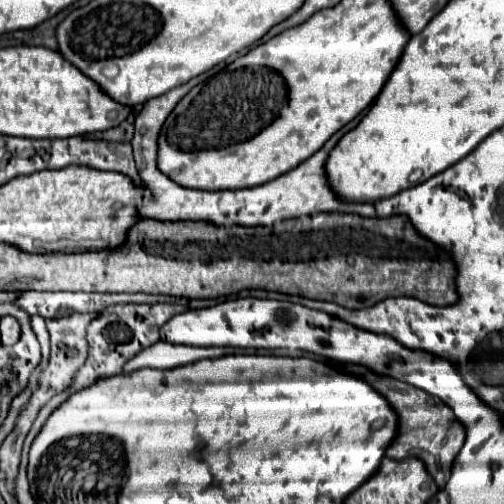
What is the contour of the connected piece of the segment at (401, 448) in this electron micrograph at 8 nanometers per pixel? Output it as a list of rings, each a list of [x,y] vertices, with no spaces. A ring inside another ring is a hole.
[[[336,364],[336,366],[342,366],[344,370],[366,378],[366,382],[374,390],[378,390],[384,398],[388,398],[392,408],[398,412],[398,416],[400,416],[400,432],[398,432],[398,438],[394,440],[394,444],[388,448],[388,456],[396,458],[396,460],[408,458],[408,456],[420,458],[426,464],[432,478],[436,480],[438,488],[444,488],[448,484],[450,474],[452,474],[452,464],[454,464],[454,460],[456,460],[456,456],[462,450],[462,444],[466,440],[466,428],[462,426],[462,422],[458,422],[454,418],[454,414],[446,406],[442,406],[438,412],[436,410],[430,412],[426,408],[426,404],[430,404],[434,400],[434,406],[436,406],[436,402],[440,404],[440,400],[432,398],[430,394],[426,394],[420,388],[414,388],[414,386],[410,386],[406,382],[400,382],[400,380],[392,378],[392,376],[386,376],[386,374],[376,374],[376,372],[368,370],[366,366],[360,366],[360,364],[356,368],[352,364]],[[420,398],[424,398],[428,402],[420,402]]]

